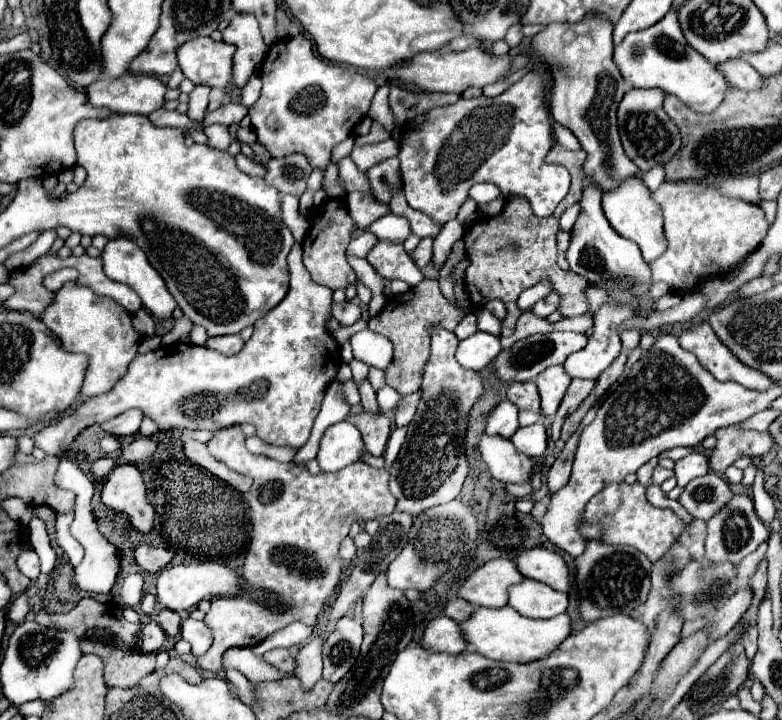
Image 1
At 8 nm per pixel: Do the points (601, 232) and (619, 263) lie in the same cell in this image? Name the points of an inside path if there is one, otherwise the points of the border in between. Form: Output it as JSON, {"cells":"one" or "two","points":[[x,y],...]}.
{"cells":"one","points":[[621,261]]}

